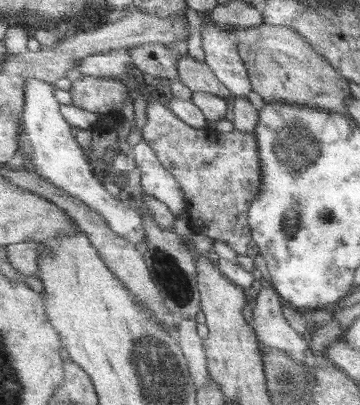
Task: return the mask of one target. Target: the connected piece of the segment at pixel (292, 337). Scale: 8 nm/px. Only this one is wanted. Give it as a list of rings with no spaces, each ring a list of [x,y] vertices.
[[[265,285],[259,290],[252,310],[253,319],[249,325],[259,342],[269,348],[282,349],[300,362],[310,357],[305,338],[287,324],[282,313],[281,299],[272,287]]]

